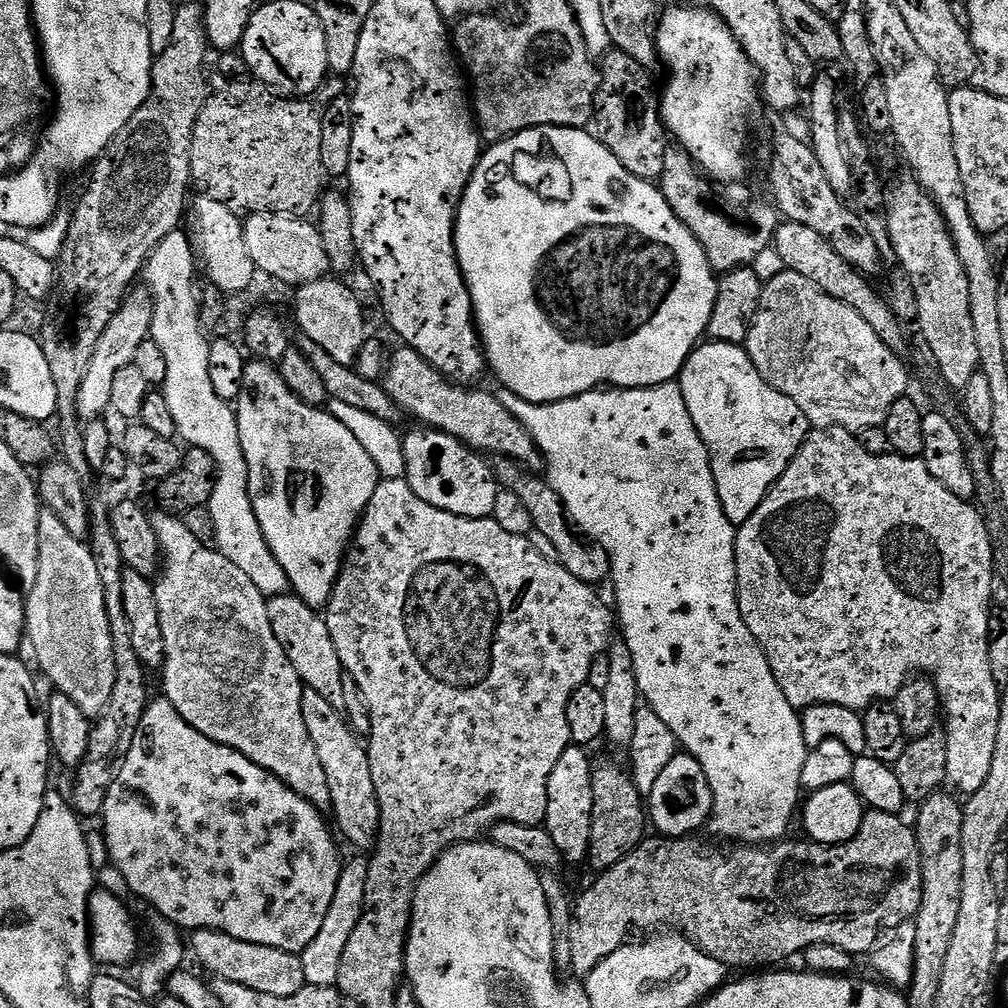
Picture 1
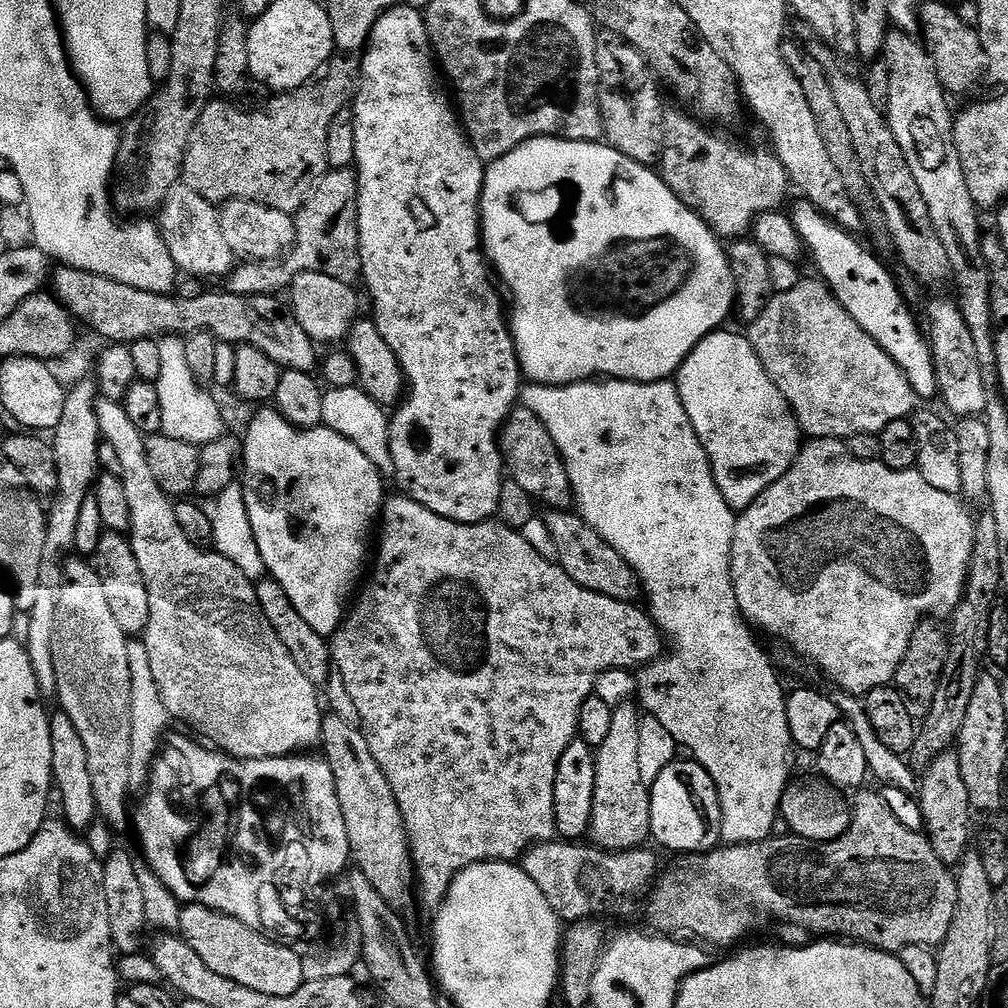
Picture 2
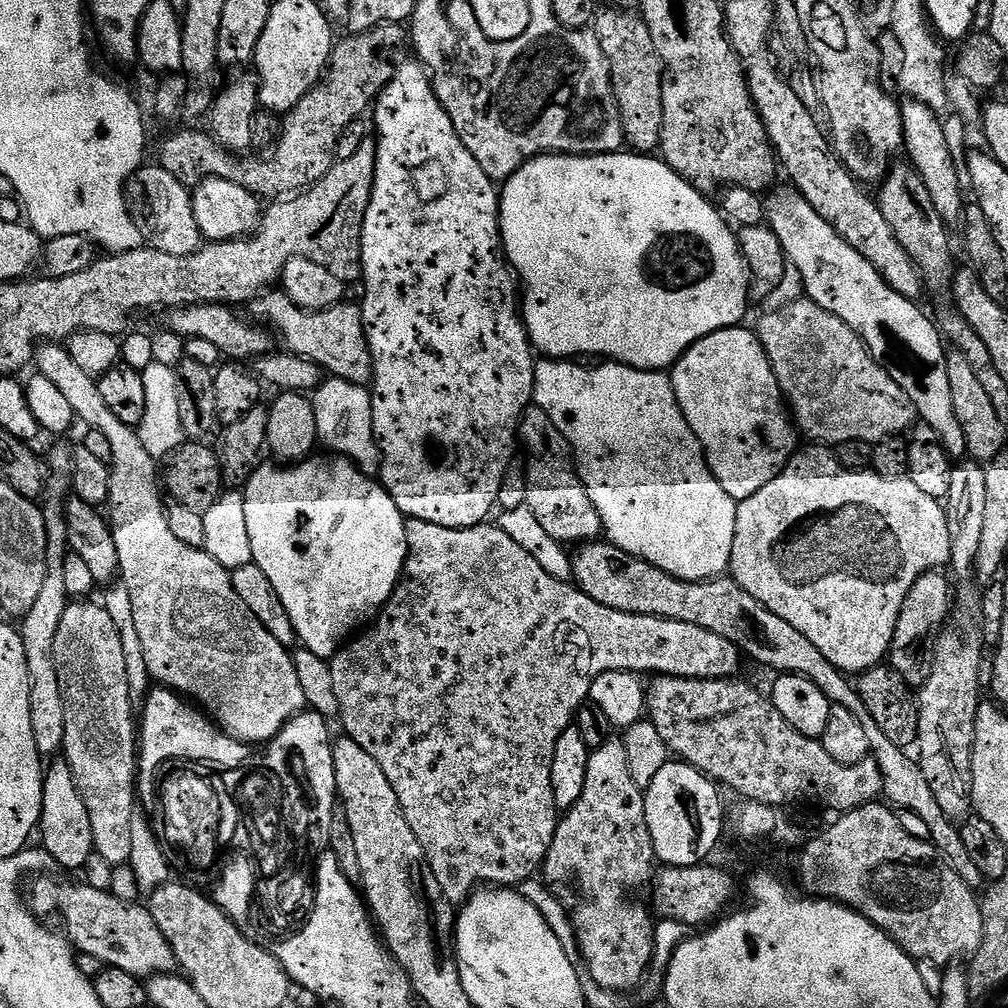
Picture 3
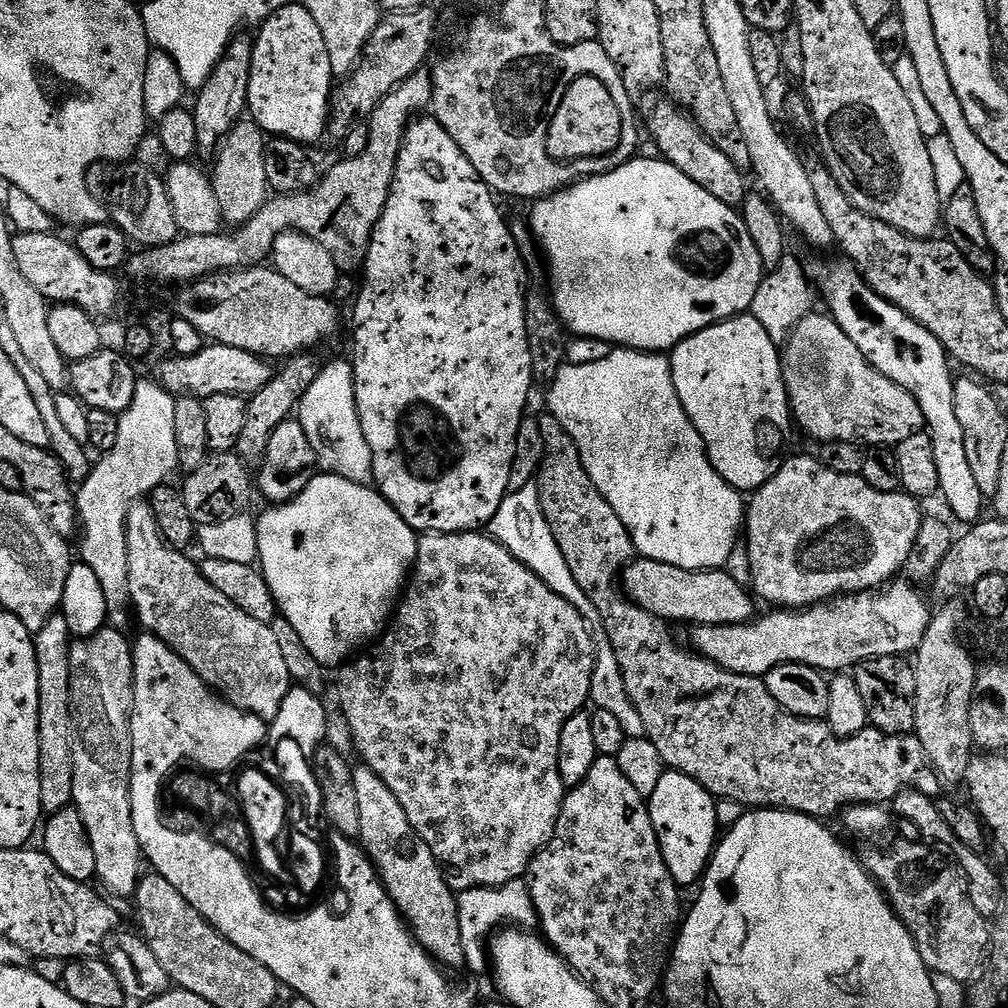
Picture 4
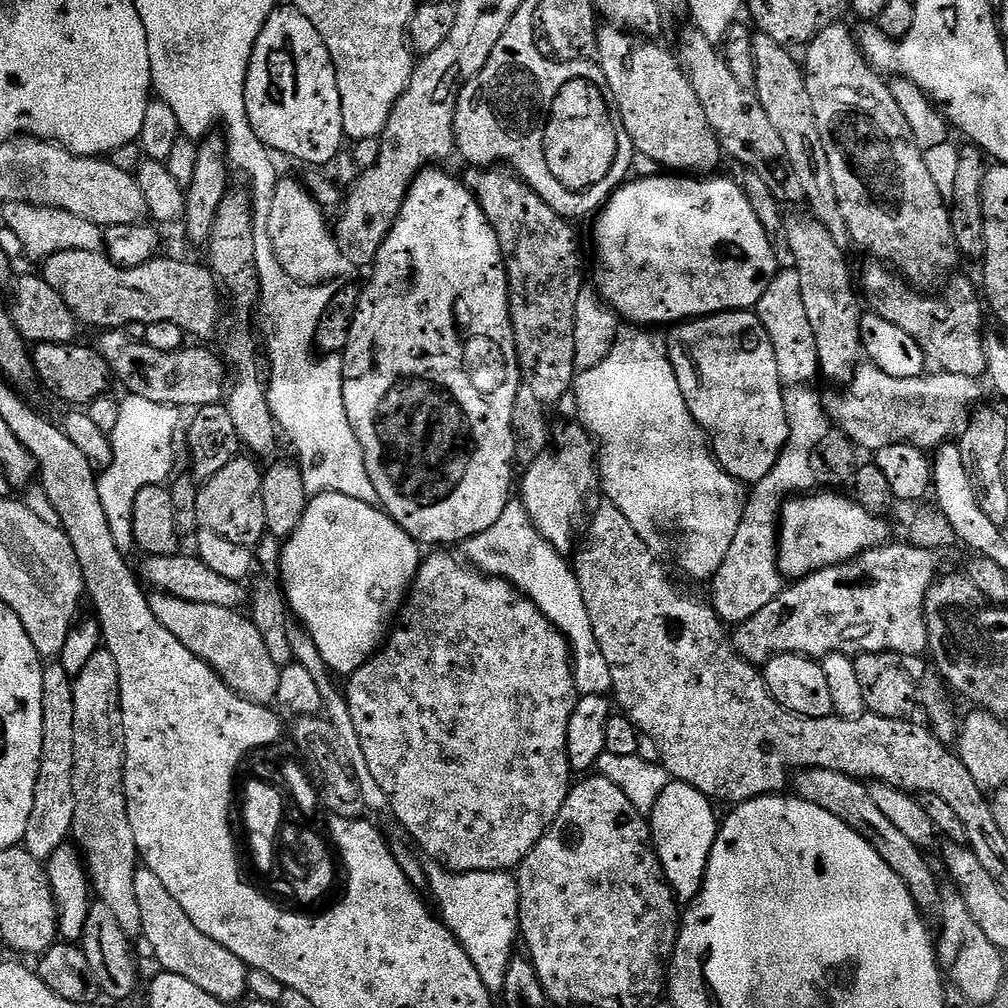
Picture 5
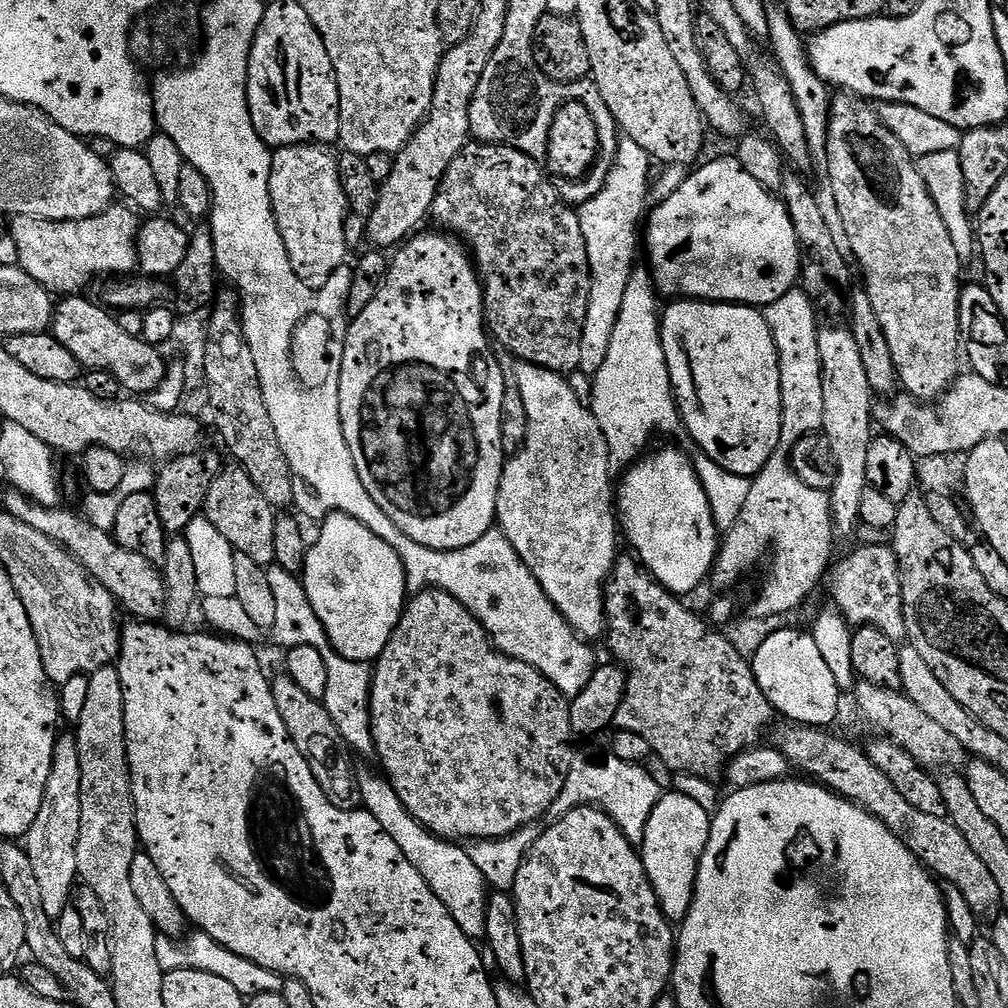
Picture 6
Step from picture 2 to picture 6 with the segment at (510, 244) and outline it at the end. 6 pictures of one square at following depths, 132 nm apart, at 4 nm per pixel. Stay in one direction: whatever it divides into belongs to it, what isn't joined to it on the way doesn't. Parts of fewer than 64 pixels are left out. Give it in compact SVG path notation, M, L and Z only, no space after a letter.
M731 155L703 164L670 198L659 201L647 217L647 263L657 293L661 297L711 300L717 304L767 306L778 302L782 294L797 287L802 276L802 249L794 234L792 215L783 199L764 189Z

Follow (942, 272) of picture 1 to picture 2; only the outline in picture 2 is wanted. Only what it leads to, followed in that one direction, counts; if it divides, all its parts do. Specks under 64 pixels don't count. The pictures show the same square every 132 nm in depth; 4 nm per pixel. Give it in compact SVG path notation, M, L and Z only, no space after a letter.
M955 299L936 300L929 306L926 336L932 345L932 361L938 378L939 399L944 399L945 406L956 418L983 417L988 391L982 378L982 366L978 362L978 346L974 346L974 338L970 338L970 330Z

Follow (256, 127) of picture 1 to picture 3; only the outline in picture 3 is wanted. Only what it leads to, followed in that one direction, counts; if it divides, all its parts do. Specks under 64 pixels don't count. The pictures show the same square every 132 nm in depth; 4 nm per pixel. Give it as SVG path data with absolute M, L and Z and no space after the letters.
M383 24L369 32L345 35L345 40L337 39L334 44L334 58L328 61L326 78L315 84L283 117L284 129L280 141L269 160L248 160L236 174L237 157L226 148L221 148L207 131L180 132L172 136L160 148L159 167L164 168L174 178L192 186L213 176L223 180L236 180L250 190L257 198L276 202L281 198L291 198L317 184L337 163L336 147L350 122L361 119L364 111L383 92L397 70L396 55L406 48L406 28L404 24Z

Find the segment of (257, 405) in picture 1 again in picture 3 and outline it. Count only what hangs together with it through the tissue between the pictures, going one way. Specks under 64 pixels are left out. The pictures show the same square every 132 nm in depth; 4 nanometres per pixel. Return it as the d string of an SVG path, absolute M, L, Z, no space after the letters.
M309 458L291 466L261 463L260 467L252 473L247 484L243 485L242 495L246 510L246 534L250 534L252 563L260 567L262 574L266 574L266 578L270 578L274 590L278 590L278 598L282 598L282 606L286 606L286 614L290 614L290 622L294 622L296 638L302 648L316 654L320 659L331 661L332 657L348 643L353 633L371 625L372 621L380 615L380 611L388 605L388 599L396 593L396 585L400 583L404 574L404 563L408 561L408 539L406 538L406 517L400 513L394 498L384 489L383 484L377 482L373 477L365 476L351 460L343 458L316 459Z

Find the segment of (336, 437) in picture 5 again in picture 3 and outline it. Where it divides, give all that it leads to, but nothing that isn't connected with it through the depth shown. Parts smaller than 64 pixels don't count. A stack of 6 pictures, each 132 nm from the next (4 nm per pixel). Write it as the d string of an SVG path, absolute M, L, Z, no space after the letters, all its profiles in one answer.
M335 378L325 379L316 389L314 418L318 418L319 443L329 448L329 453L351 460L365 476L375 477L380 471L380 442L374 434L372 421L372 393L363 384L351 384Z

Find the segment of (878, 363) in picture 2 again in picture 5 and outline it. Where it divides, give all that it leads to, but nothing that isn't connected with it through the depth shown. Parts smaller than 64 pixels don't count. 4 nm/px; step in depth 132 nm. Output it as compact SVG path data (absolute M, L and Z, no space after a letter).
M864 362L856 369L855 376L846 384L841 396L827 397L826 412L831 423L845 436L851 438L857 449L869 448L875 454L878 449L895 444L913 444L915 448L935 450L942 444L955 441L966 430L974 409L981 403L979 379L971 380L962 374L940 372L931 376L894 378L871 362Z

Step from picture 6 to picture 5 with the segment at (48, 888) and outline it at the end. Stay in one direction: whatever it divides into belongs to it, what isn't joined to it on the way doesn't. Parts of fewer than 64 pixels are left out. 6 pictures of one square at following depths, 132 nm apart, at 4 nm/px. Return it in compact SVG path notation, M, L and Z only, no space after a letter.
M58 662L44 669L42 678L42 762L38 770L38 786L34 790L34 810L30 826L26 826L23 848L36 860L47 862L59 847L69 843L74 822L74 680Z

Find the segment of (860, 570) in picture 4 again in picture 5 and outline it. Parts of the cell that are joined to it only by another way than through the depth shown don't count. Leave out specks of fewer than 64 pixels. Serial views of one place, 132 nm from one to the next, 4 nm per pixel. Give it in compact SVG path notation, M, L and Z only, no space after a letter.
M816 490L785 500L780 510L776 542L776 561L781 576L795 582L889 543L888 524L884 521L887 519L867 512L855 499L840 495L844 494L836 490Z

